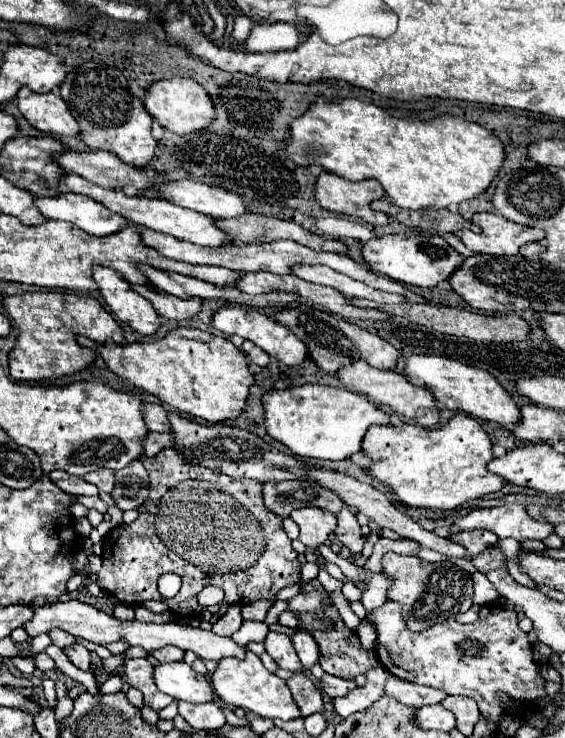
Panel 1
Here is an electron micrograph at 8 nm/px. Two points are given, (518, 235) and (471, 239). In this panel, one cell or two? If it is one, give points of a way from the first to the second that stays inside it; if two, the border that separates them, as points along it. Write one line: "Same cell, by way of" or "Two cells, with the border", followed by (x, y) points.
Same cell, by way of (494, 242)

